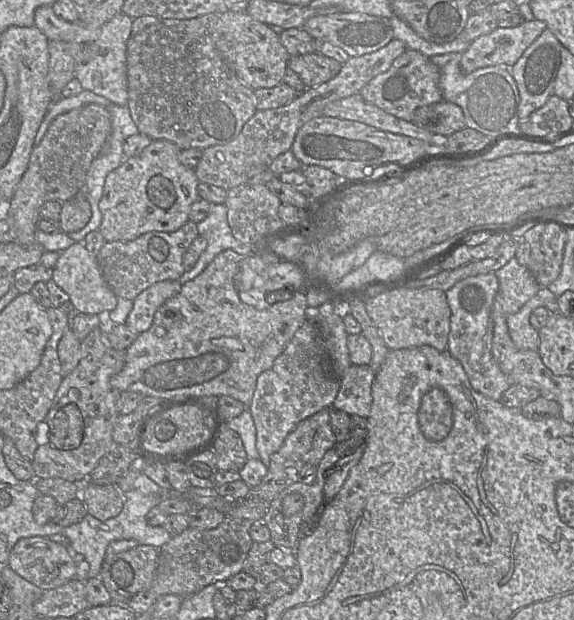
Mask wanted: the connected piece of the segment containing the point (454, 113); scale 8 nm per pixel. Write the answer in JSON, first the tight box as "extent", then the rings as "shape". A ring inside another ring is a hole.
{"extent":[413,100,466,137],"shape":[[[445,100],[417,109],[413,123],[431,133],[445,137],[466,128],[461,107]]]}

